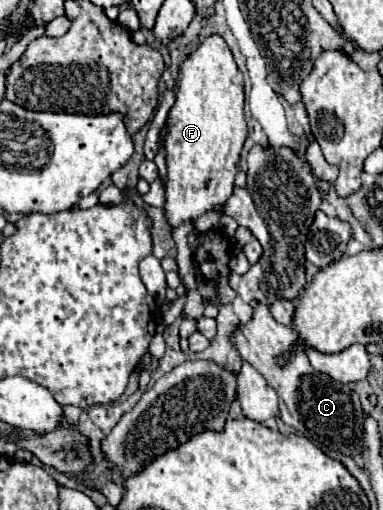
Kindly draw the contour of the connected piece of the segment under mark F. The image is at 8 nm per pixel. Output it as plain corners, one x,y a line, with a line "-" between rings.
208,36
182,64
182,74
176,84
176,102
168,114
168,134
164,138
168,182
166,182
166,220
172,228
184,222
194,222
198,216
220,208
234,190
234,176
238,172
240,150
246,140
246,118
244,118
244,88
238,82
238,68
220,36

